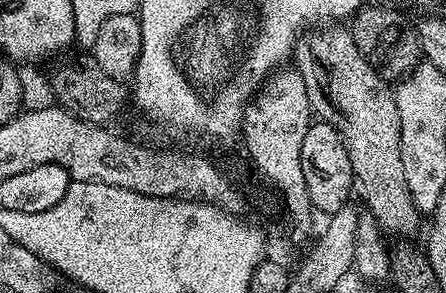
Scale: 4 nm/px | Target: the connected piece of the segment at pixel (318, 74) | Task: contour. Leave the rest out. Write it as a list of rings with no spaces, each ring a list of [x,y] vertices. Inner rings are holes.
[[[326,25],[303,34],[295,42],[293,62],[304,81],[310,110],[321,122],[332,125],[348,149],[357,194],[362,194],[365,210],[371,211],[387,236],[395,235],[398,241],[410,241],[424,222],[422,212],[416,209],[412,193],[408,193],[408,180],[404,174],[404,161],[400,158],[400,113],[396,109],[395,88],[381,79],[377,69],[360,53],[353,34],[342,25]]]

